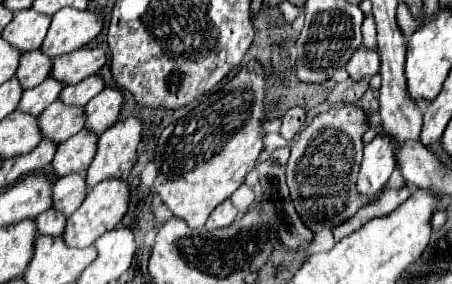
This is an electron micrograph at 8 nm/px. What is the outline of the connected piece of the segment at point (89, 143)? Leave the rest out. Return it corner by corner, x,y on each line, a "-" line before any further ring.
85,129
79,131
77,135
73,135
73,139
67,139
65,143
61,143
61,147
57,147
57,153
51,161
53,175
65,177
69,173
85,171
93,161
95,149
97,137

